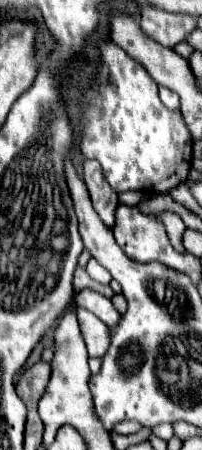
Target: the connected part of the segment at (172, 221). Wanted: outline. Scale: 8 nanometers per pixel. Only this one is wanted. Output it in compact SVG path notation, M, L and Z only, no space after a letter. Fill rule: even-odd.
M162 211L160 219L162 219L162 223L164 223L166 231L168 231L168 237L170 237L172 245L174 245L176 249L184 251L184 247L182 247L182 243L180 243L180 237L182 237L182 233L184 233L184 229L186 229L184 223L182 223L182 219L180 219L176 213L172 213L172 211Z

